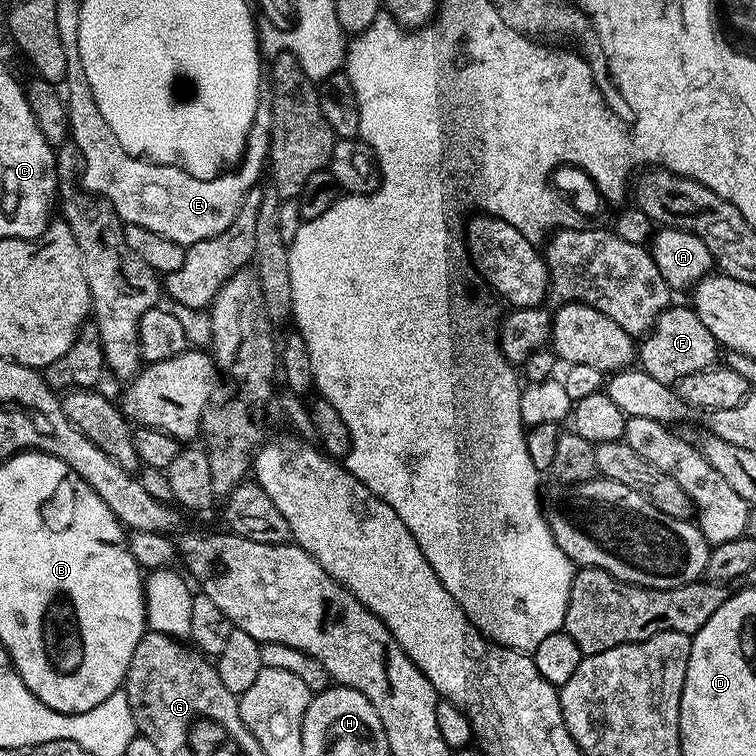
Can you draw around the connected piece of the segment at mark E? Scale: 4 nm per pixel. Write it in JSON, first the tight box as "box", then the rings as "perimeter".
{"box":[66,70,260,246],"perimeter":[[[77,70],[66,78],[67,88],[70,136],[84,159],[83,183],[109,200],[125,224],[154,230],[154,234],[185,246],[214,238],[232,225],[246,194],[258,184],[257,180],[240,180],[240,172],[244,172],[244,164],[248,164],[248,148],[252,148],[252,130],[260,113],[260,103],[253,109],[236,156],[224,161],[216,172],[200,176],[178,160],[158,160],[128,149],[100,108],[99,97],[84,71]]]}

